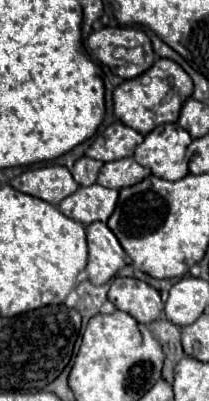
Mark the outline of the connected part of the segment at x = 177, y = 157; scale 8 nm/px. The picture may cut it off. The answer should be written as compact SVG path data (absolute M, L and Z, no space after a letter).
M161 124L135 148L135 160L165 180L181 180L189 174L185 150L191 136L179 124Z

